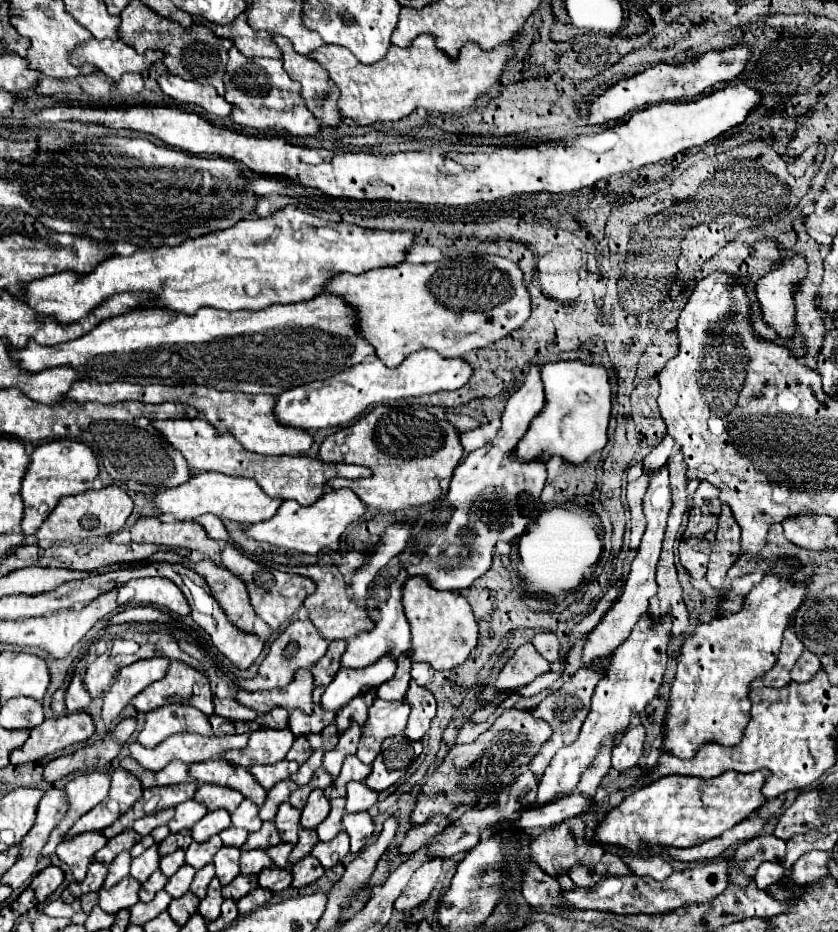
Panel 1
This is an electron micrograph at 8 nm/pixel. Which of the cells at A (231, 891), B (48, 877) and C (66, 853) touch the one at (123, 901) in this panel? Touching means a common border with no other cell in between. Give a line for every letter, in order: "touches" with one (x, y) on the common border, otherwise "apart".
A: apart
B: apart
C: apart

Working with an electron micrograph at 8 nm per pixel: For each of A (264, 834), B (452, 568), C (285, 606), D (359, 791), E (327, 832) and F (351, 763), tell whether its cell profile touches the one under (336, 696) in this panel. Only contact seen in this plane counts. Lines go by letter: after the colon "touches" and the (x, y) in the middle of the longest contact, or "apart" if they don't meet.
A: apart
B: touches (369, 664)
C: apart
D: apart
E: apart
F: apart

